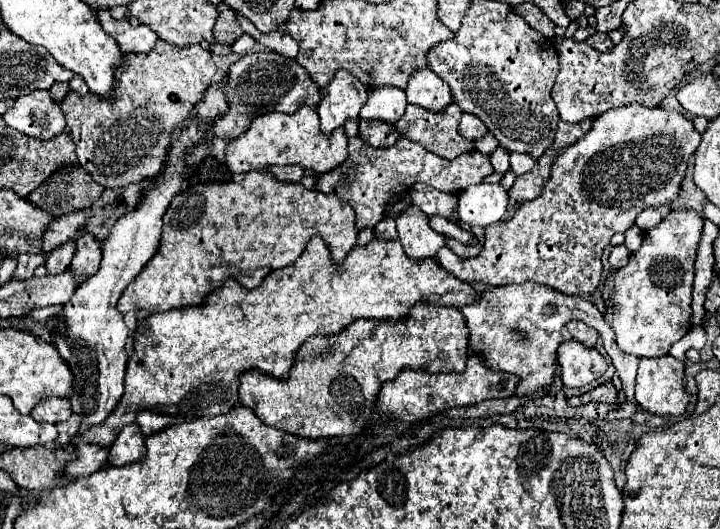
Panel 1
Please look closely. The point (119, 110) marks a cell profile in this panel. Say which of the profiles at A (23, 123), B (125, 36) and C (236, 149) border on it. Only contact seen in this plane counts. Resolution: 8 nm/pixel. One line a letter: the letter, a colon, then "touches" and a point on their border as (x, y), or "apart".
A: touches (63, 115)
B: touches (143, 52)
C: apart

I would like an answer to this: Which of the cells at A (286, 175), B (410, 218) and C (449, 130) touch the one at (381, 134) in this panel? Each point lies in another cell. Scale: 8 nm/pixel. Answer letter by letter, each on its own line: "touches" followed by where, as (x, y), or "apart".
A: apart
B: apart
C: touches (397, 130)

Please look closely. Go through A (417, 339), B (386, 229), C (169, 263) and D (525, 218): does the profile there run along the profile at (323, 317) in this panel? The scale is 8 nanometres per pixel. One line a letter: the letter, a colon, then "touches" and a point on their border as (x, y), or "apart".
A: touches (332, 333)
B: touches (386, 237)
C: touches (264, 277)
D: touches (451, 272)

